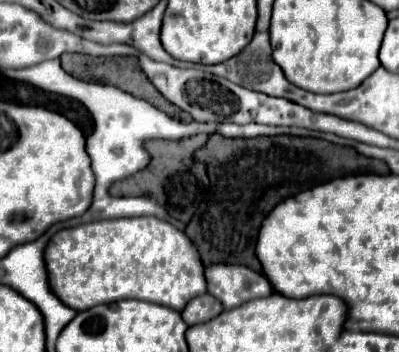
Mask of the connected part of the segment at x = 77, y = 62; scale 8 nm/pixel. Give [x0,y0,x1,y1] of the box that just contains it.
[60,53,190,121]

